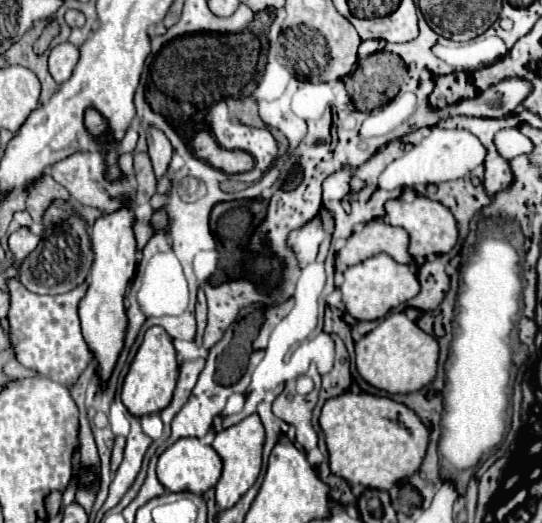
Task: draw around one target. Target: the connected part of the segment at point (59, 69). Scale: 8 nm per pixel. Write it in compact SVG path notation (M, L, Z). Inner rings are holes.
M60 43L50 49L48 55L48 71L56 83L64 83L70 79L76 63L78 63L78 49L72 43Z

